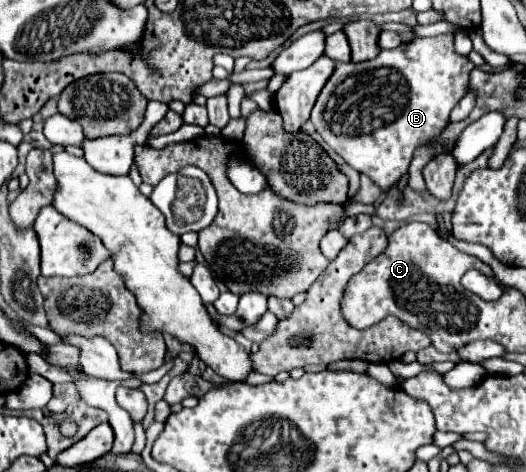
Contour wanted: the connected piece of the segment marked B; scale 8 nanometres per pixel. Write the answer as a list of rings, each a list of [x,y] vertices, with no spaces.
[[[451,33],[415,39],[397,49],[383,49],[375,61],[337,63],[331,81],[327,81],[311,111],[311,123],[329,147],[353,169],[369,175],[379,187],[391,189],[407,173],[415,147],[425,145],[449,123],[451,109],[469,89],[469,73],[473,67],[475,65],[467,57],[455,53]]]

